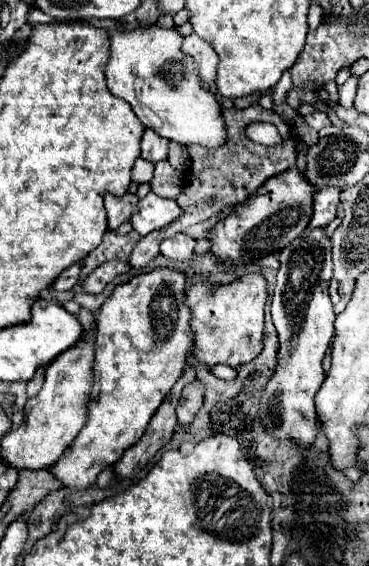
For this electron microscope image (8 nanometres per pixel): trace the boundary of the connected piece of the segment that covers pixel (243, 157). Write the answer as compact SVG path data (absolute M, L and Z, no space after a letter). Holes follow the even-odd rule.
M253 104L249 108L235 108L233 106L229 110L223 110L223 118L227 120L227 136L229 136L229 140L223 148L209 150L209 148L199 148L195 144L185 146L189 152L189 158L191 158L191 168L189 168L189 174L185 176L185 184L183 184L181 194L175 198L175 202L179 204L183 214L175 222L171 222L169 226L153 230L151 234L143 236L137 242L137 246L133 248L133 254L129 260L131 266L135 266L135 268L147 266L149 260L159 254L161 240L175 236L177 232L185 232L195 240L207 238L209 232L213 230L213 226L217 222L225 220L225 216L229 216L237 204L247 200L265 180L269 180L271 176L275 176L275 174L279 174L291 166L295 166L297 148L295 148L293 134L291 134L293 128L277 112L265 110L261 104ZM253 120L275 124L283 142L275 144L275 146L261 146L261 144L251 142L245 136L245 126Z

